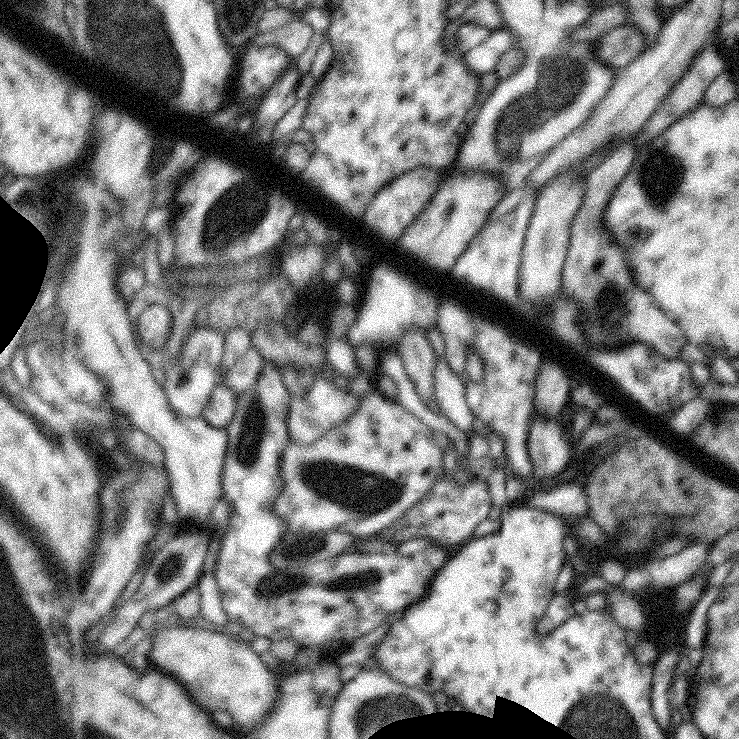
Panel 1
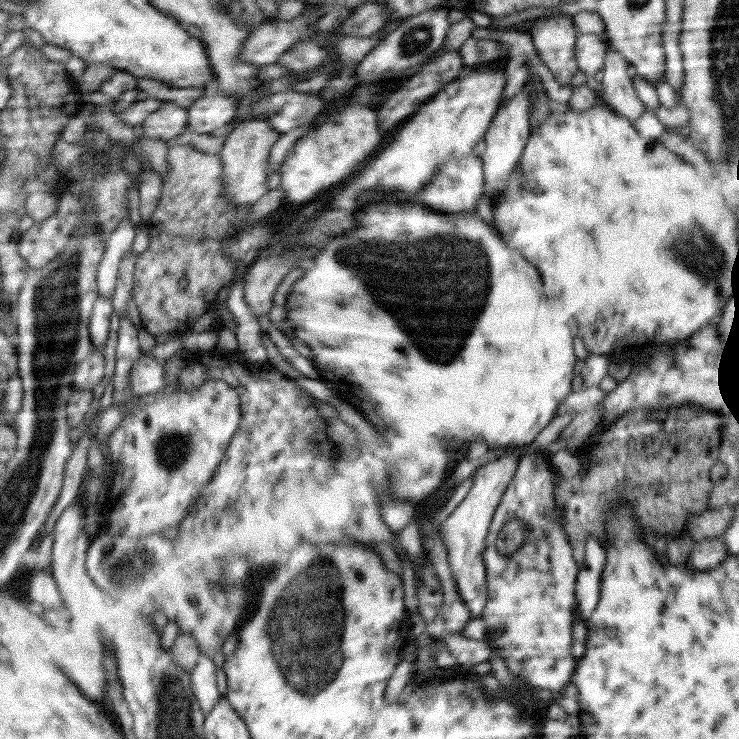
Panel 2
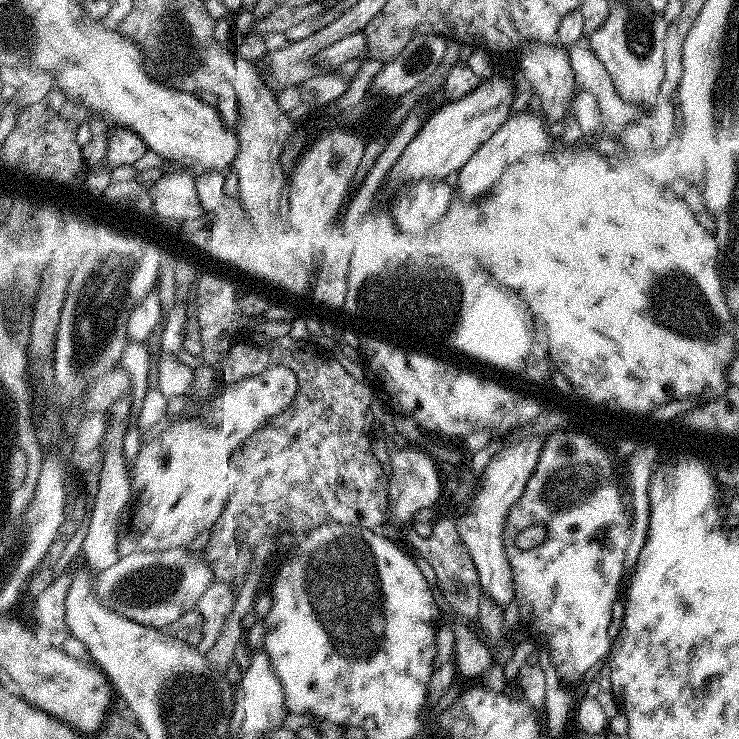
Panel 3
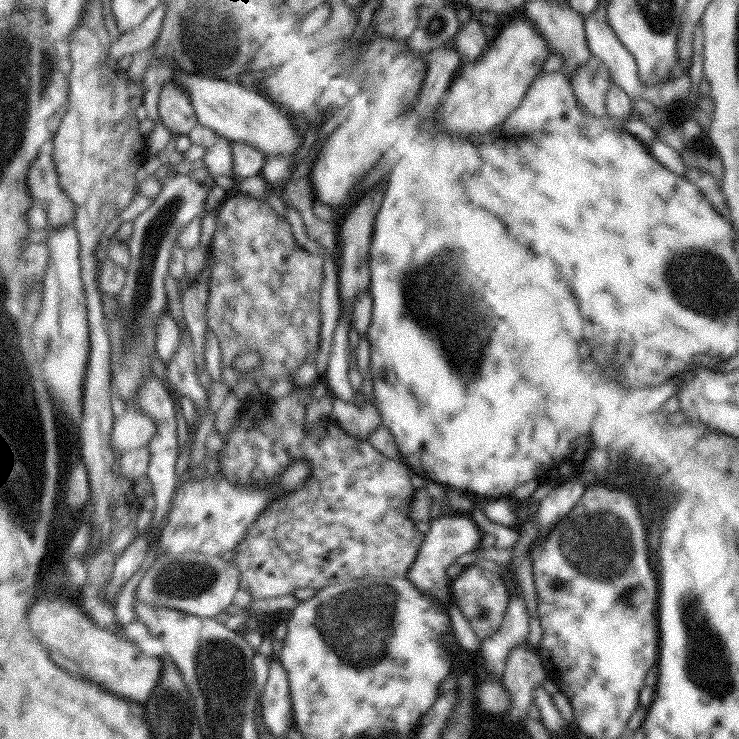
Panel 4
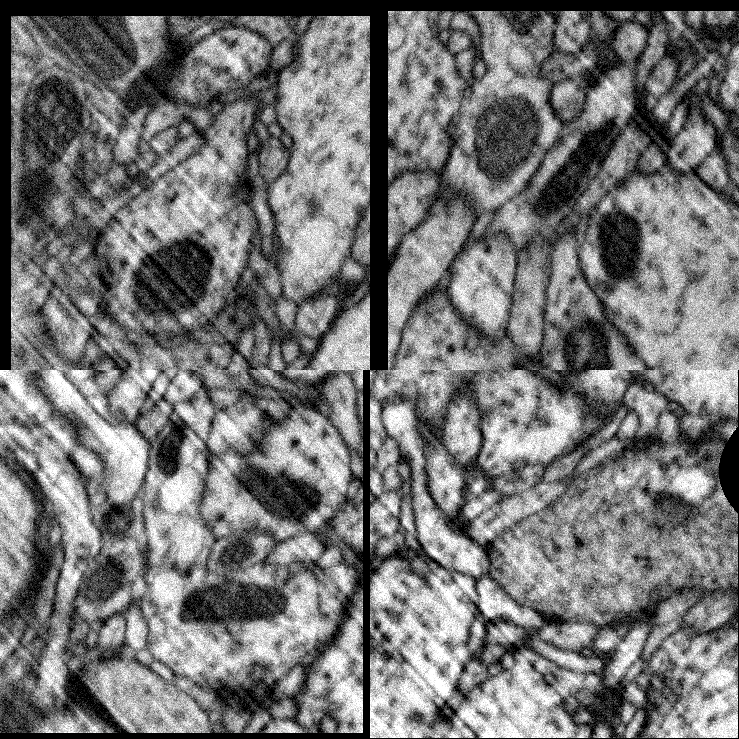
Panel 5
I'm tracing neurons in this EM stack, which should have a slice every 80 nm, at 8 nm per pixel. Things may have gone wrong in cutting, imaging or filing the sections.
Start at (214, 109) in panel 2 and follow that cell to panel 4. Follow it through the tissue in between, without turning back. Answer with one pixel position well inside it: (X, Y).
(249, 163)

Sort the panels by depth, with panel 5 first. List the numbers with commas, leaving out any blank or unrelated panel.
5, 1, 2, 3, 4

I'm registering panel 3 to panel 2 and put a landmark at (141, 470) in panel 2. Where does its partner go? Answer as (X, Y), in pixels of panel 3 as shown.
(174, 481)

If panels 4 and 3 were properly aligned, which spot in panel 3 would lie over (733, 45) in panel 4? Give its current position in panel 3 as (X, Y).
(713, 65)

